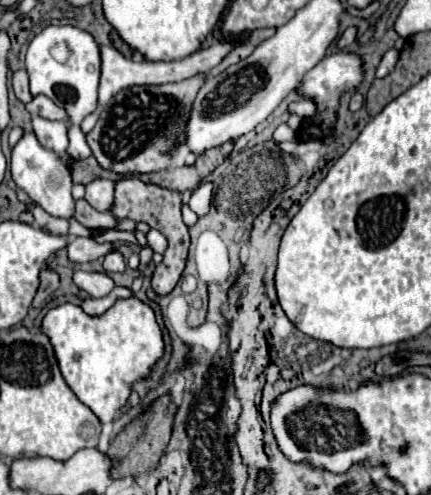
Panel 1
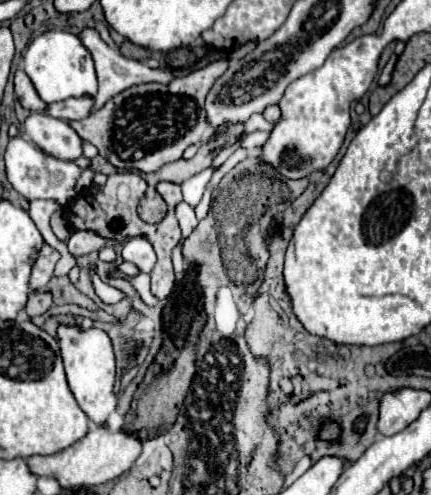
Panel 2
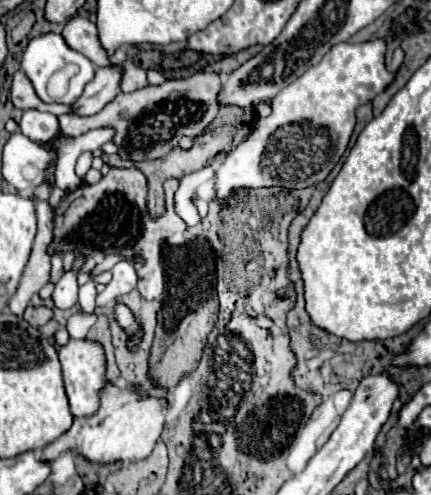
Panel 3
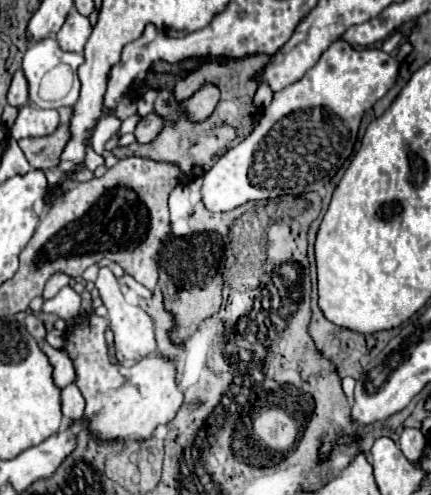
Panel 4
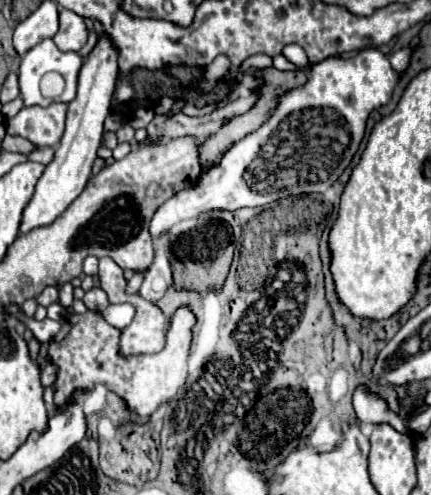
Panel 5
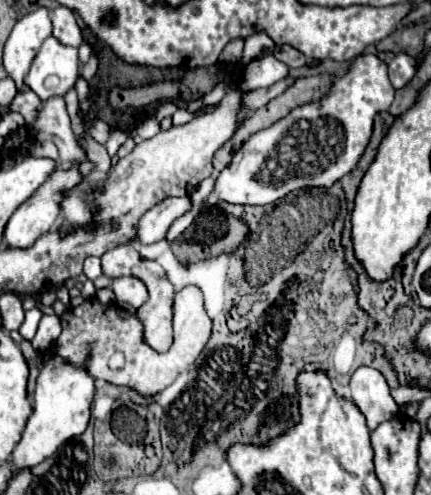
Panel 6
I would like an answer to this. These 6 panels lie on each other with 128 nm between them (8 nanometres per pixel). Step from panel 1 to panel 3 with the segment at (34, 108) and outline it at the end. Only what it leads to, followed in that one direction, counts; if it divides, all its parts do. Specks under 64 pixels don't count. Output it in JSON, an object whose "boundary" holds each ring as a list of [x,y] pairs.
{"boundary":[[[96,68],[96,76],[90,84],[86,84],[82,96],[70,104],[72,112],[78,116],[92,116],[100,112],[116,94],[122,72],[112,68]]]}

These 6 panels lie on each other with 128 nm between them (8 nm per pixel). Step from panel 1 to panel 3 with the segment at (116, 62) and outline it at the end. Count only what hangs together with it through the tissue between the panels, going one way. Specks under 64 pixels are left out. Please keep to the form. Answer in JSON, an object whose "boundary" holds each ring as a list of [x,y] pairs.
{"boundary":[[[74,16],[62,30],[62,36],[66,44],[80,54],[84,54],[94,66],[98,68],[116,68],[116,62],[108,56],[108,52],[102,48],[96,24],[92,24],[88,18]]]}

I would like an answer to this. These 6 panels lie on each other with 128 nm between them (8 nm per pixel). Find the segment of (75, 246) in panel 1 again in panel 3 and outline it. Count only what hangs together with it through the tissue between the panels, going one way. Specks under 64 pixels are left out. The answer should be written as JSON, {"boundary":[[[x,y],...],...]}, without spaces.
{"boundary":[[[40,228],[40,234],[36,234],[34,240],[34,248],[30,254],[30,262],[22,274],[20,286],[16,290],[16,294],[10,298],[10,312],[22,316],[22,312],[26,310],[26,306],[30,304],[32,296],[40,292],[40,288],[44,288],[50,280],[50,256],[48,256],[48,246],[50,246],[52,238],[48,236],[48,232],[44,228]]]}

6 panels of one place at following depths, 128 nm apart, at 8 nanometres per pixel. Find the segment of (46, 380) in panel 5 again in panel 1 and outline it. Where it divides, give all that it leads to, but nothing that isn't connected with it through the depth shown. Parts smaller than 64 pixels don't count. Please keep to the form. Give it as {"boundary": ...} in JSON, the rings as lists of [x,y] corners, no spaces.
{"boundary":[[[134,296],[118,298],[114,306],[100,316],[86,314],[78,304],[60,304],[46,312],[40,332],[50,338],[60,372],[70,390],[104,424],[112,422],[116,412],[126,406],[132,384],[146,380],[164,356],[164,338],[156,314]]]}

